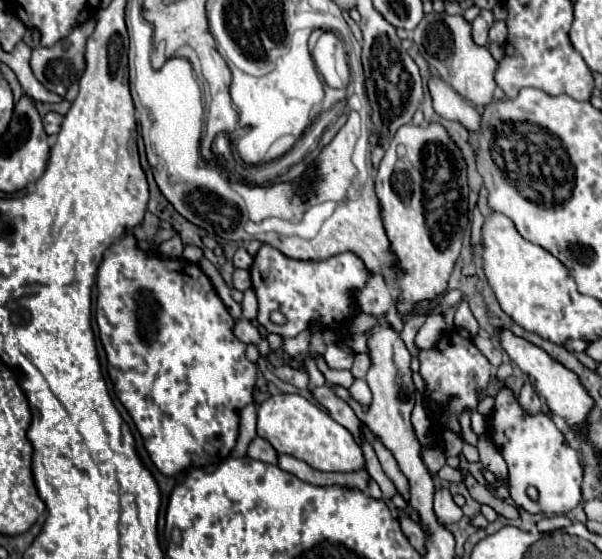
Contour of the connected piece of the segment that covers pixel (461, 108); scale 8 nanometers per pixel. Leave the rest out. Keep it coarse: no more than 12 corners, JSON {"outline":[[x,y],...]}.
{"outline":[[436,73],[428,79],[440,117],[480,131],[480,113]]}

